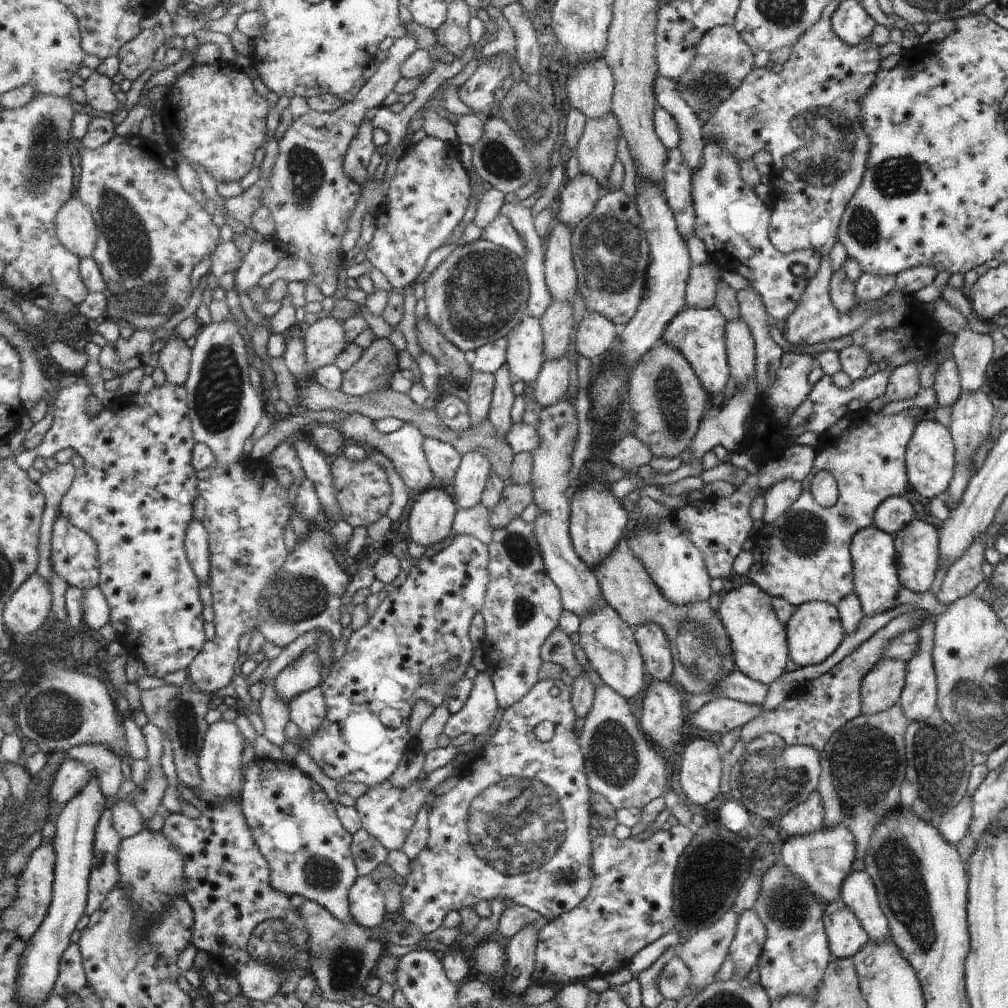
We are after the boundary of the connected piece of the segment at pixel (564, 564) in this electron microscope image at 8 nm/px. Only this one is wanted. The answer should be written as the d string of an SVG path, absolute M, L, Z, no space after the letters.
M565 397L565 400L555 406L541 408L538 415L540 416L538 430L543 442L542 447L533 453L536 460L533 473L535 502L541 510L535 522L537 536L547 563L547 572L562 592L565 609L580 617L588 617L589 613L611 605L605 598L596 570L578 555L571 536L573 509L566 498L566 490L573 485L568 474L573 467L572 454L578 440L578 412L574 403Z

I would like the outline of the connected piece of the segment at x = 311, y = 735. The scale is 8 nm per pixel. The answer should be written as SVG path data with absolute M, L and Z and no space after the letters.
M321 687L302 694L289 704L291 720L300 728L300 738L314 739L323 728L327 715L327 696Z

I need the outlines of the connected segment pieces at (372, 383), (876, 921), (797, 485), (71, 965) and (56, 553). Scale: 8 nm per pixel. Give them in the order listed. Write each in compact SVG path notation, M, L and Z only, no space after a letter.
M376 339L360 362L345 373L343 390L350 395L365 396L391 389L392 380L400 371L399 352L392 340Z
M852 871L842 882L840 899L860 922L868 939L874 943L891 938L888 920L883 916L878 894L865 871Z
M786 479L762 493L766 499L766 512L762 520L764 524L772 523L784 515L800 497L801 482Z
M75 942L68 948L67 954L64 954L61 963L61 974L59 982L60 992L77 994L82 987L88 984L87 973L83 964L83 953L78 942Z
M60 515L55 523L53 535L53 564L55 572L64 578L70 585L80 586L83 589L101 587L102 556L99 554L99 544L84 530L76 527L65 515Z

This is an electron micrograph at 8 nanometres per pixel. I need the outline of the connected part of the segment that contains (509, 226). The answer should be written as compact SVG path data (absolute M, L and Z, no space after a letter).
M502 214L493 224L490 224L485 229L483 239L505 247L522 259L526 259L529 254L529 246L526 240L520 235L512 220Z

